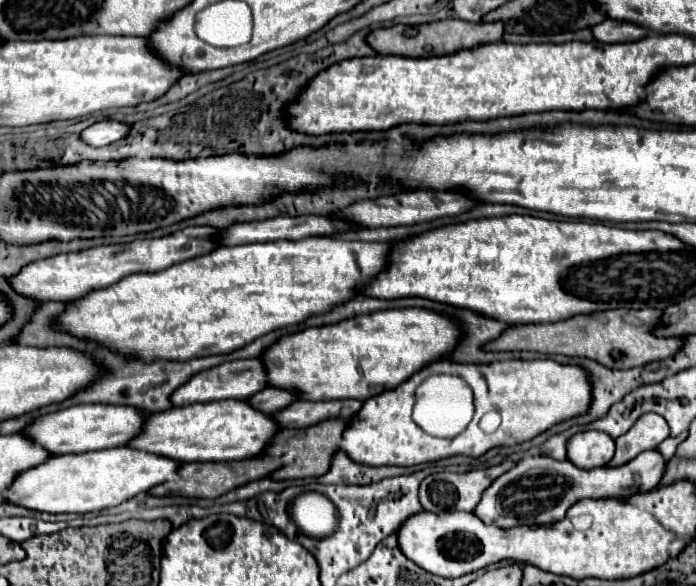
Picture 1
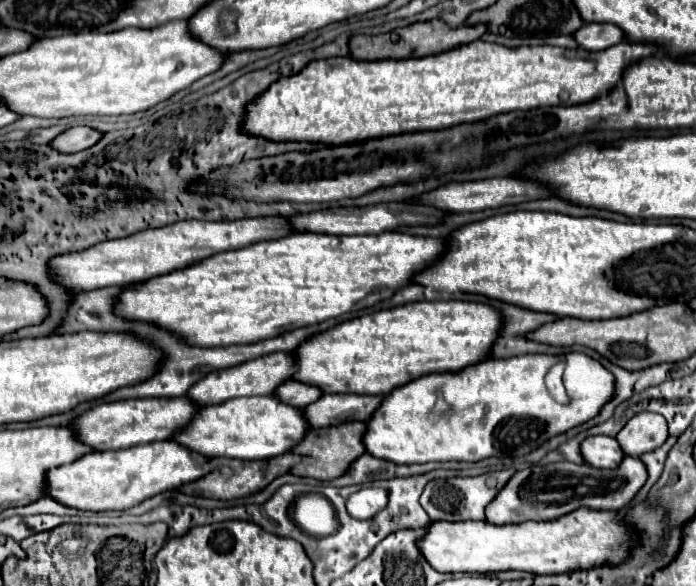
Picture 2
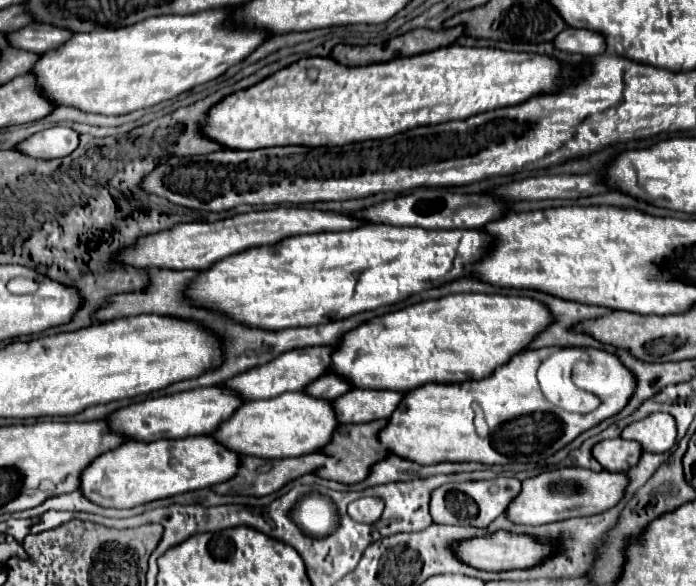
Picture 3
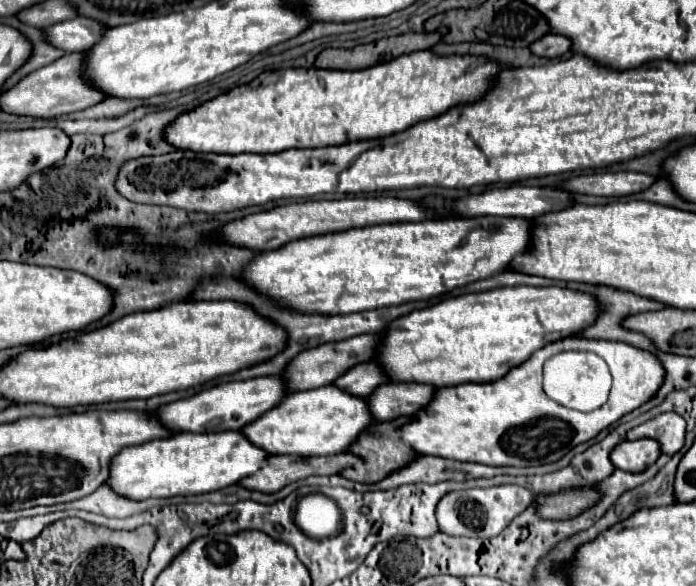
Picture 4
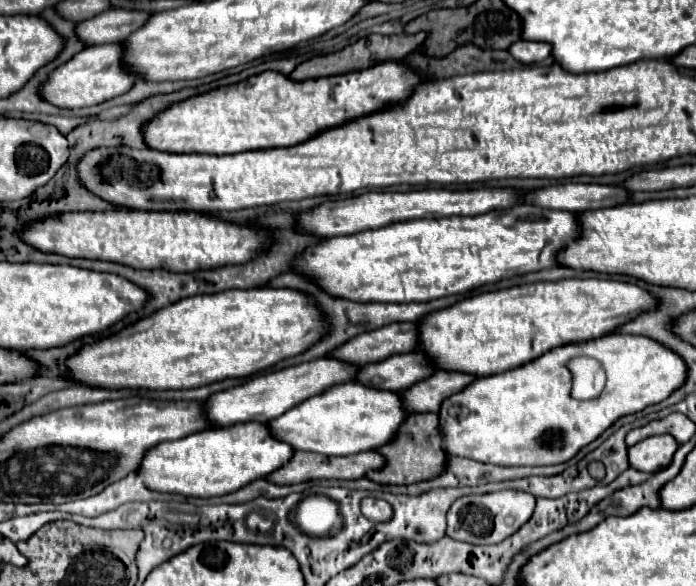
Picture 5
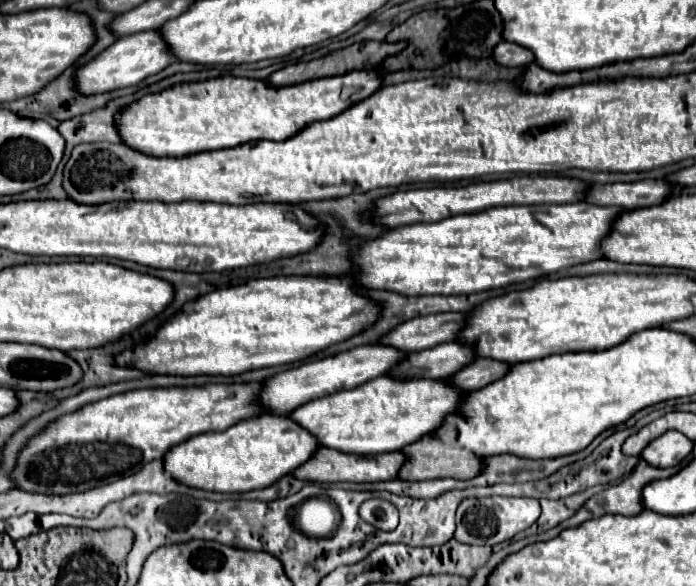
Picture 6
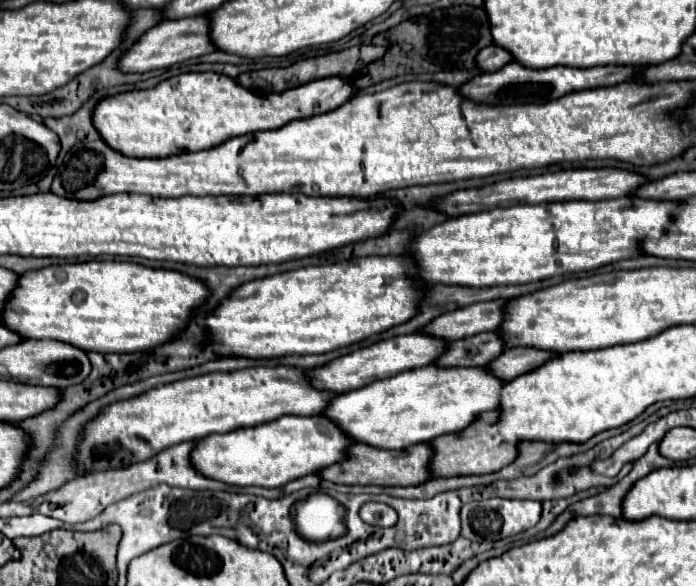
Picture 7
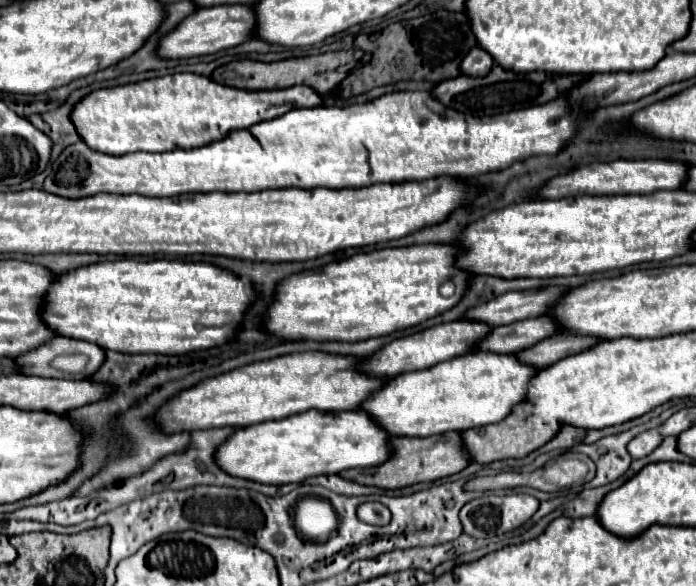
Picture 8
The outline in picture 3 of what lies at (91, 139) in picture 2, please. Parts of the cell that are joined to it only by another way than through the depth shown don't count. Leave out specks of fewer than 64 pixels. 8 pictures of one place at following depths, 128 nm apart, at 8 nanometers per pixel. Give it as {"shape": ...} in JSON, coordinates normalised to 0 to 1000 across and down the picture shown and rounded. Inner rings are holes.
{"shape":[[[78,215],[43,232],[37,242],[26,249],[26,256],[49,270],[72,273],[103,263],[112,253],[112,246],[115,246],[115,229],[109,222],[95,215]]]}

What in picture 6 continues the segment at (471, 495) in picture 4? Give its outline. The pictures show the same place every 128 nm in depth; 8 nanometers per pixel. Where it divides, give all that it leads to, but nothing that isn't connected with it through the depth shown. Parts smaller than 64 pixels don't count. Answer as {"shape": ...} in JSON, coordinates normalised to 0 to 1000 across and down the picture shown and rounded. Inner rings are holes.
{"shape":[[[701,846],[701,850],[670,850],[655,870],[655,908],[652,918],[667,928],[710,932],[739,918],[744,908],[764,898],[776,881],[776,860],[770,850],[736,850],[736,846]]]}

